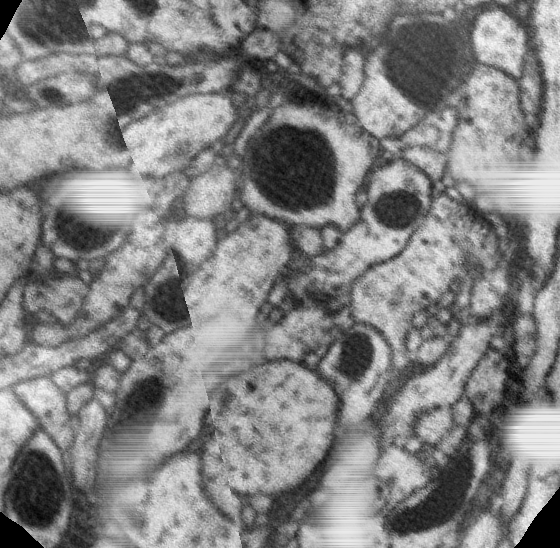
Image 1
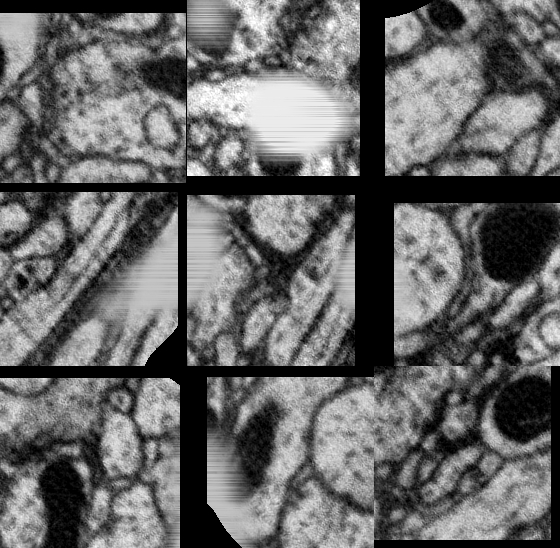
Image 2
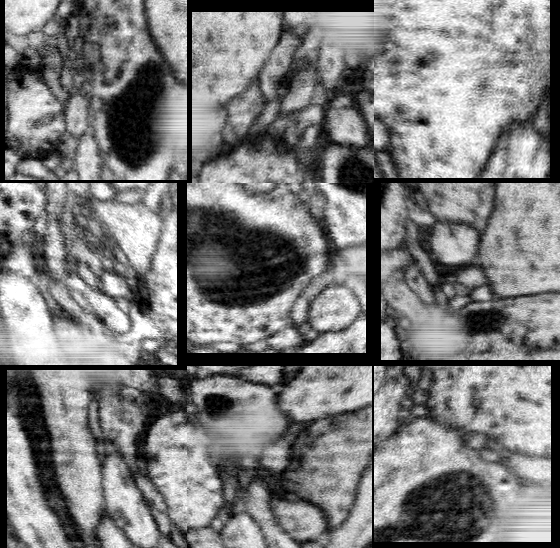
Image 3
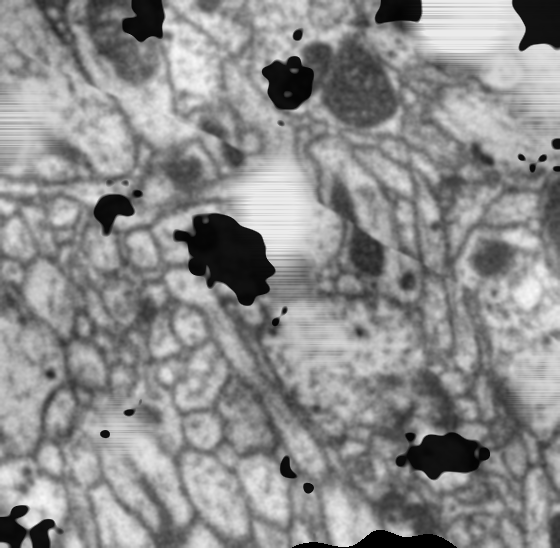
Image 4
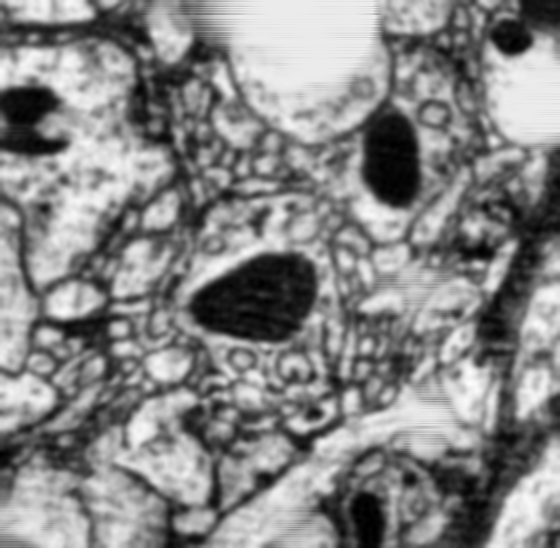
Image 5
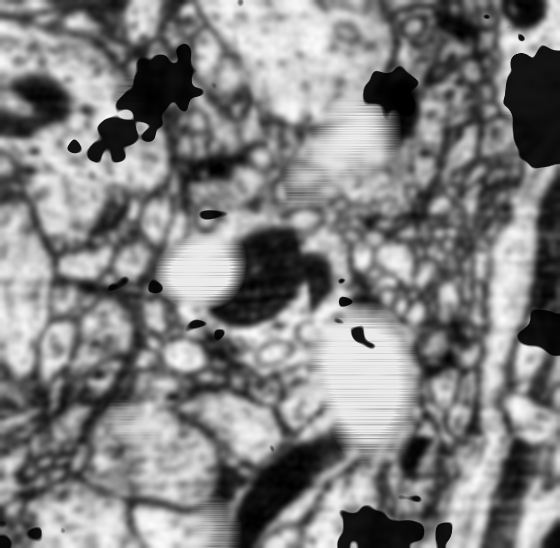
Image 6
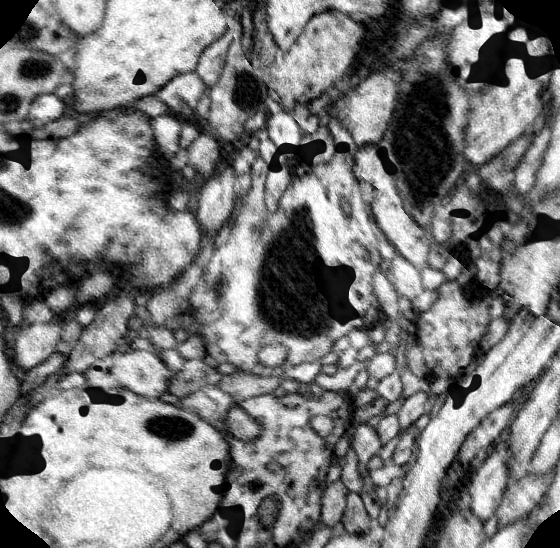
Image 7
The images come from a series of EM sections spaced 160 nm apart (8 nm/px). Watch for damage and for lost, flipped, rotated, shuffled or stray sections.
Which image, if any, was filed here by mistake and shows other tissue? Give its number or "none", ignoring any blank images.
4

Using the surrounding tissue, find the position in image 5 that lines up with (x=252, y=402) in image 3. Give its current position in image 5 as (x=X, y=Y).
(x=226, y=469)

